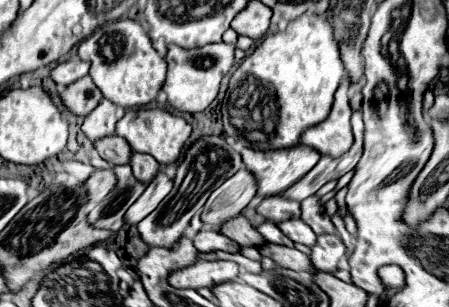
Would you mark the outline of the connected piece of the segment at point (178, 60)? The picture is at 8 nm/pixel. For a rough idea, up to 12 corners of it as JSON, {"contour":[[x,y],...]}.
{"contour":[[170,44],[162,90],[202,112],[234,64],[234,46]]}

